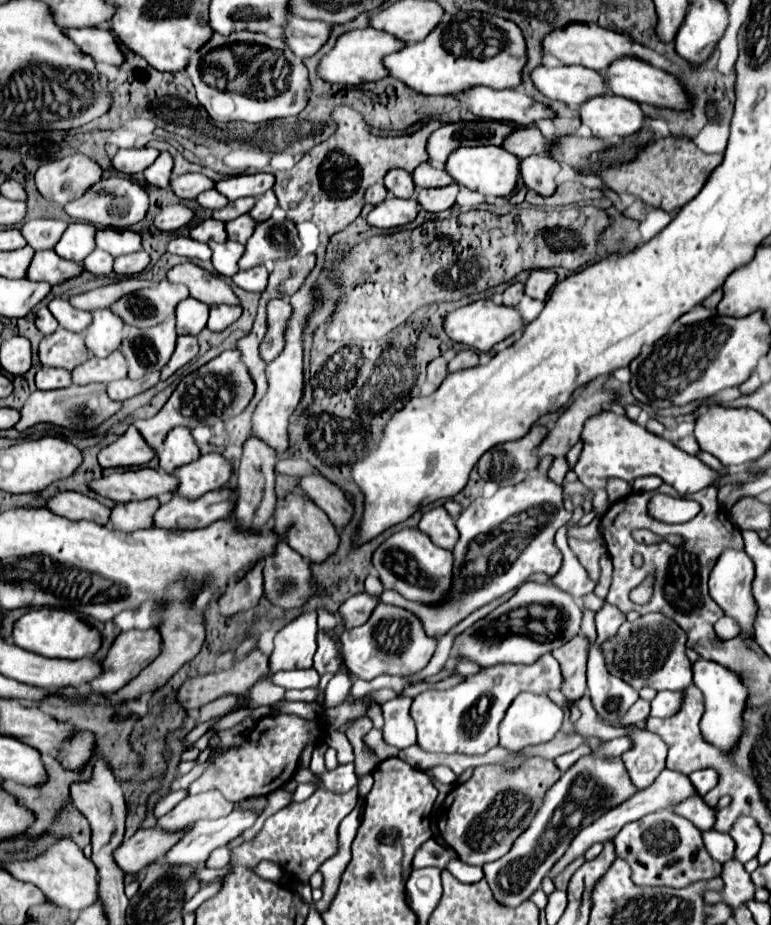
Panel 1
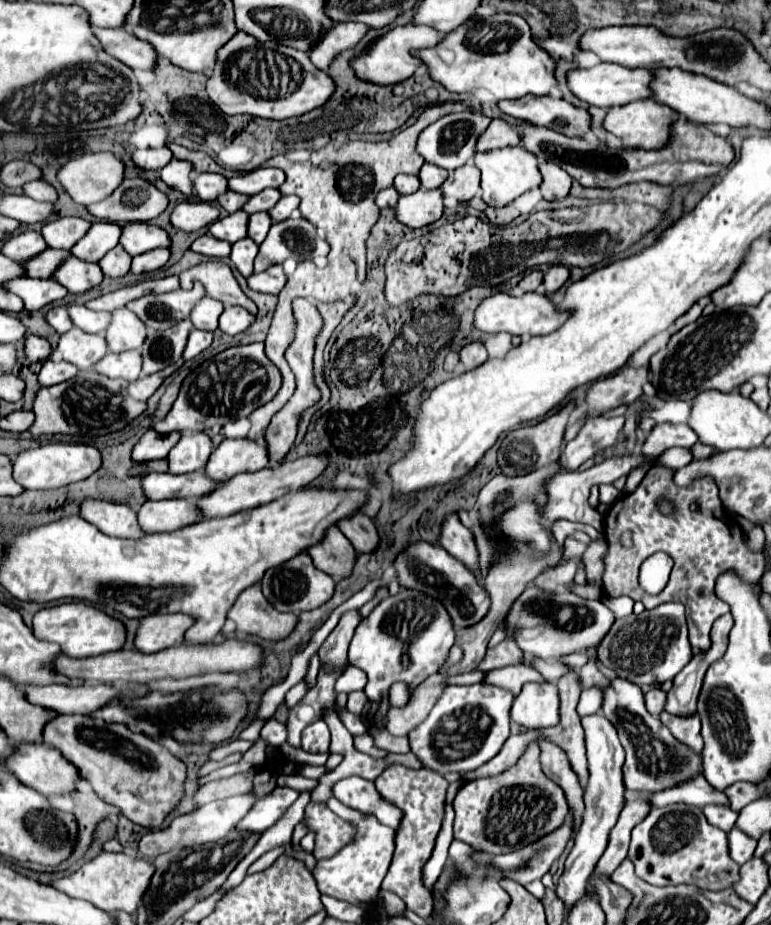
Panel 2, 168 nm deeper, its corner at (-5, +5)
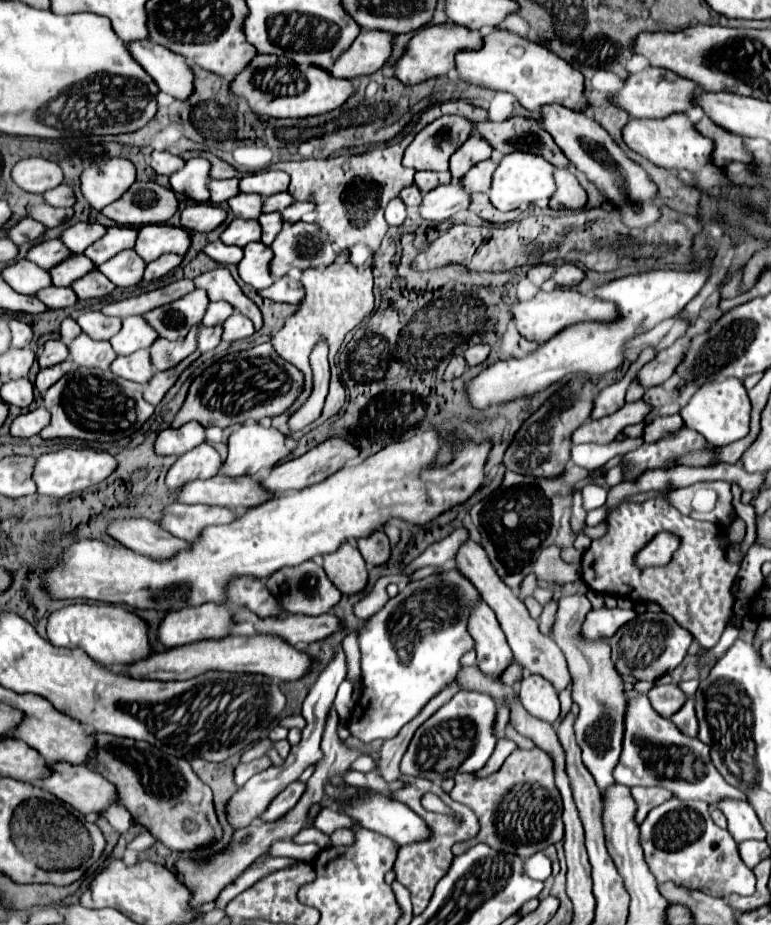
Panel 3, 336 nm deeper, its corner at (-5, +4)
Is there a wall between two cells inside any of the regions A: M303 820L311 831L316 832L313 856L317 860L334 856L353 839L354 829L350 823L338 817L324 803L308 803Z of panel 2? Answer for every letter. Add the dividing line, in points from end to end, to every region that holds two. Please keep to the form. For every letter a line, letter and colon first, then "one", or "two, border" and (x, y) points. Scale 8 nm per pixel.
A: one

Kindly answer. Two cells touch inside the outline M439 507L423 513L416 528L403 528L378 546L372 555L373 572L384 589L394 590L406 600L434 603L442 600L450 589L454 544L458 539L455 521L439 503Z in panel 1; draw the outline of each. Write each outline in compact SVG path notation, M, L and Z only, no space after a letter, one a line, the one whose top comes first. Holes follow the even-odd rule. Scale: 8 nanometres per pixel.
M439 503L438 506L438 508L423 513L421 521L418 523L419 531L425 532L436 546L453 551L458 539L456 520L447 513L442 503Z
M419 527L403 528L393 533L372 555L373 572L378 575L384 589L394 590L406 600L424 604L440 601L446 595L450 589L452 565L452 551L433 544L425 532L419 531Z

